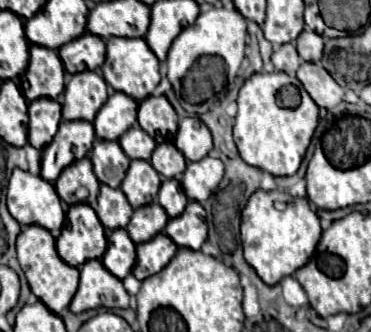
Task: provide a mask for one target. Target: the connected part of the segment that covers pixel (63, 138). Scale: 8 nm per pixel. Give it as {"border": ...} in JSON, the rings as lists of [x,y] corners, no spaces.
{"border":[[[62,121],[52,145],[42,149],[42,179],[54,183],[74,161],[84,159],[94,143],[94,125],[88,121]]]}

